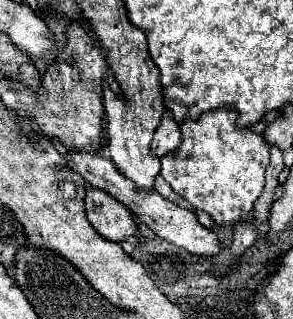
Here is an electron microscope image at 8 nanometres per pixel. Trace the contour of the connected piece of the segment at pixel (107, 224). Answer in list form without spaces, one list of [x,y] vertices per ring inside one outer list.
[[[88,187],[84,203],[86,203],[88,221],[104,239],[118,243],[124,241],[126,237],[132,237],[138,231],[132,213],[128,213],[124,205],[116,203],[106,193]]]

